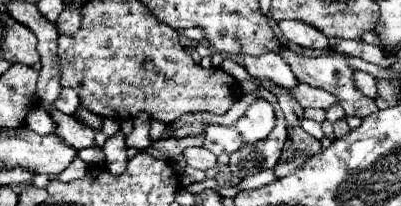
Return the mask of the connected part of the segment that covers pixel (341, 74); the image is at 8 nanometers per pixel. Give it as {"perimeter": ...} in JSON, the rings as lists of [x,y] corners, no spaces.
{"perimeter":[[[283,50],[281,52],[281,58],[291,66],[293,74],[299,78],[299,82],[303,84],[309,84],[309,86],[315,86],[315,88],[323,88],[327,90],[329,94],[337,96],[337,100],[341,102],[343,110],[347,116],[359,116],[359,118],[365,118],[373,112],[379,112],[375,100],[363,96],[355,84],[353,84],[353,68],[351,64],[347,62],[347,58],[343,54],[337,54],[337,52],[331,52],[331,54],[323,54],[323,56],[307,56],[307,54],[297,54],[293,50]]]}

